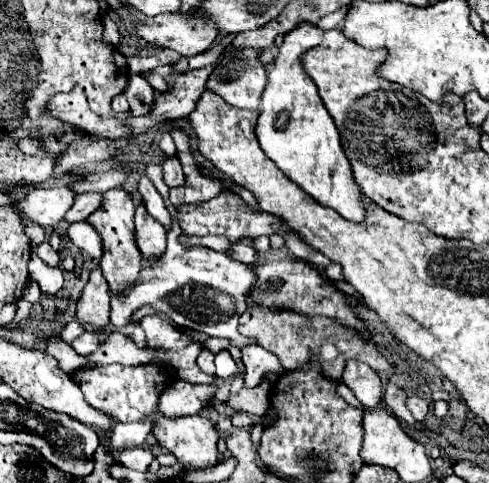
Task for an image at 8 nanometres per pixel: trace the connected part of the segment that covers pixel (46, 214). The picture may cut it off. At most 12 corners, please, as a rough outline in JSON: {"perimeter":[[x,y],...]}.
{"perimeter":[[33,188],[13,208],[55,226],[73,204],[67,188]]}

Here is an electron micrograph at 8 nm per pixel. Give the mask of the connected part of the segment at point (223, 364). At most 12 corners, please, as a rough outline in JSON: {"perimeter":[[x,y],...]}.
{"perimeter":[[227,350],[215,356],[217,376],[227,376],[237,372],[237,362]]}

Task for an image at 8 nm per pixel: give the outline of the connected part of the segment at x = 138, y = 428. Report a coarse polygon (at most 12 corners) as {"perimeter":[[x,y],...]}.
{"perimeter":[[151,420],[115,424],[109,446],[127,450],[141,446]]}

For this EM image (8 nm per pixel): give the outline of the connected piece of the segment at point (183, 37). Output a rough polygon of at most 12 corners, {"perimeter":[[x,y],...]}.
{"perimeter":[[189,14],[141,18],[133,32],[151,46],[195,56],[219,32]]}

